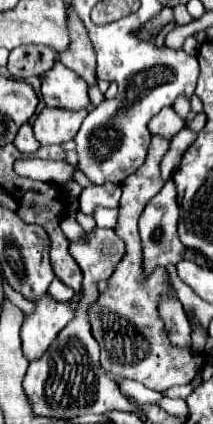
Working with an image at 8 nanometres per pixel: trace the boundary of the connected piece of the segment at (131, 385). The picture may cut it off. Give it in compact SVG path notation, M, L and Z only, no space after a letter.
M122 379L118 382L118 385L123 396L132 398L142 404L144 404L145 401L156 403L164 397L162 393L150 390L134 380Z

